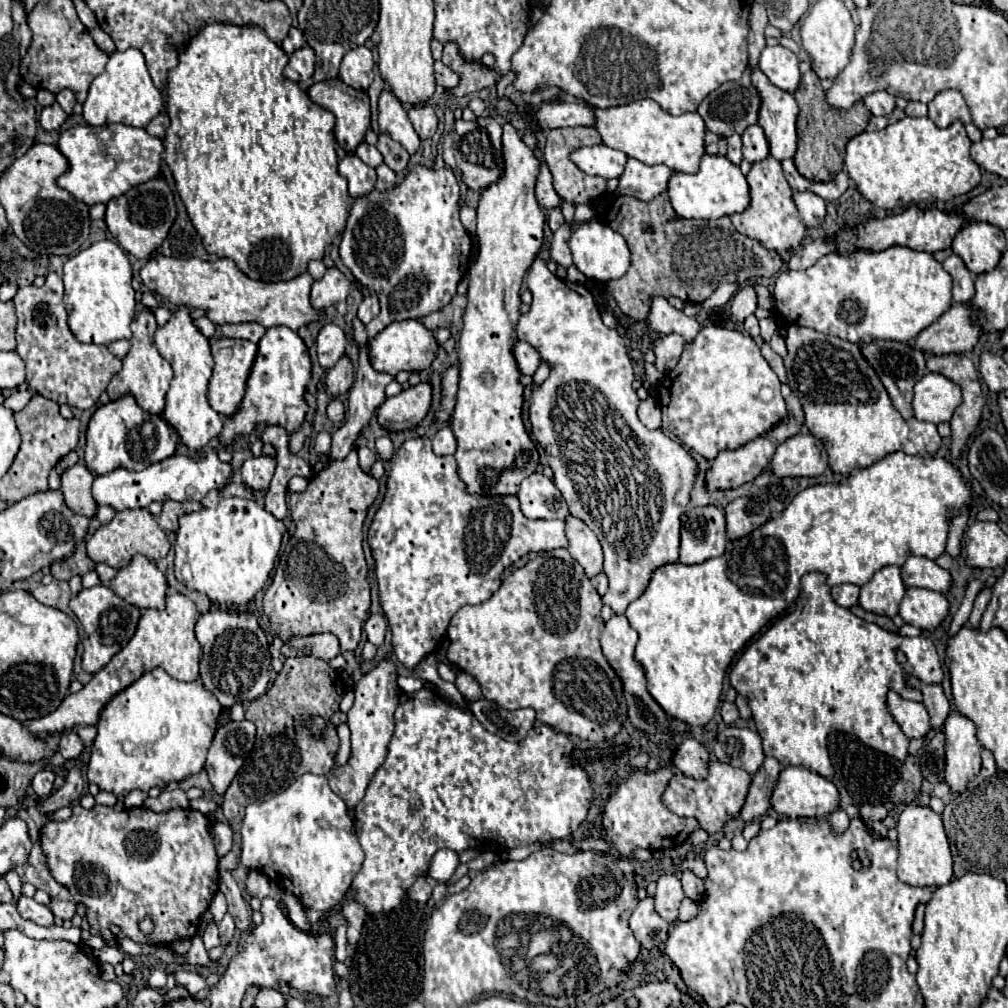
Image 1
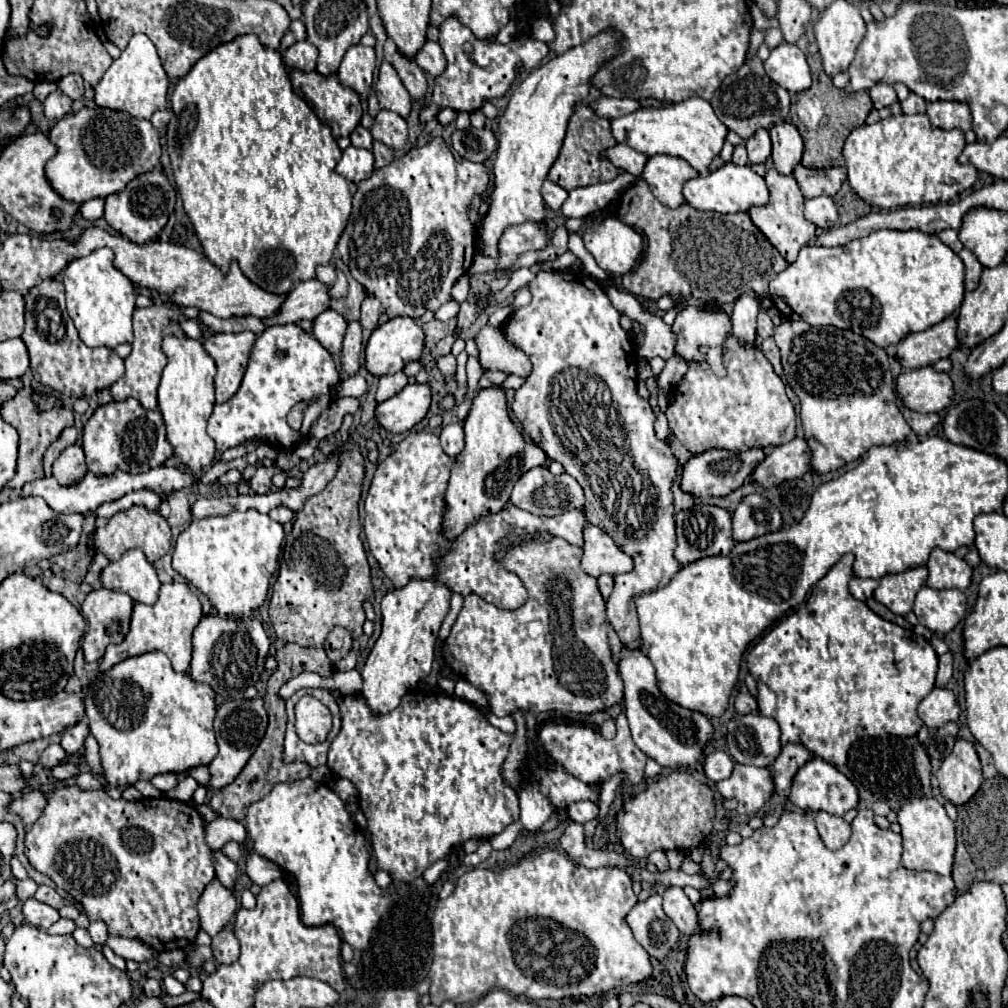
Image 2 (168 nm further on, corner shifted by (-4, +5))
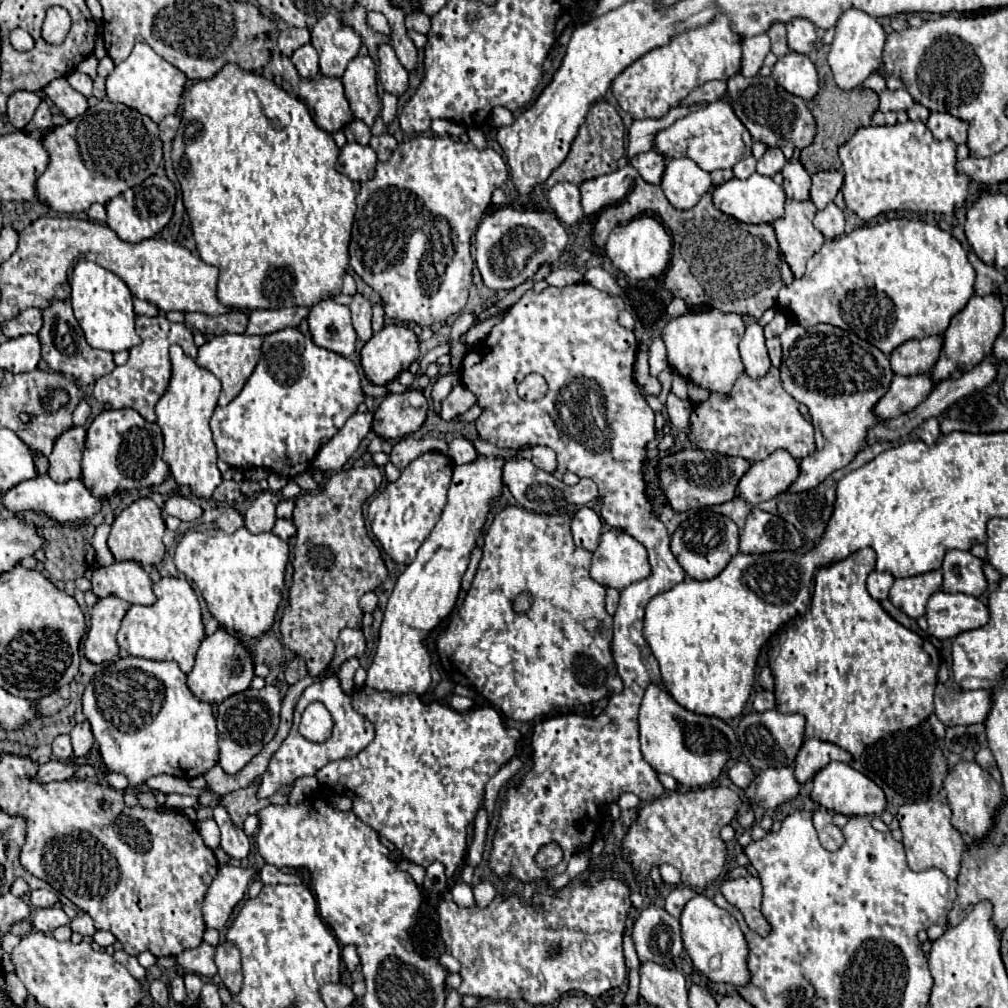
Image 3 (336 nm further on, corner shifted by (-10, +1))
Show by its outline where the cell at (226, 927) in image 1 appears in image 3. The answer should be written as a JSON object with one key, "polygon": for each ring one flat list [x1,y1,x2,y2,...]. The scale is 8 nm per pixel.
{"polygon":[[225,941,215,949,215,965,219,969,219,977,223,985,231,991,237,993,241,989,243,977,241,977,241,951,231,943]]}

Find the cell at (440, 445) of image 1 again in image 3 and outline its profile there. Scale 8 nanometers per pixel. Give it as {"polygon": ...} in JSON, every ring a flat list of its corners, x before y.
{"polygon":[[457,437,449,443,449,449,447,449,447,455,451,457,451,461,455,465,463,465,463,463,471,463,475,457,477,457,477,451,475,447,471,445,471,441,467,441,465,437]]}

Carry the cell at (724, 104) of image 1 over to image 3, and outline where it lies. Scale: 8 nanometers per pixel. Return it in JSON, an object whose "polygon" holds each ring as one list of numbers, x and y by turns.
{"polygon":[[737,73,727,81,727,93,731,95,729,103,735,115,741,119,741,123,747,127,755,141,761,141,765,145,777,145,783,151,803,149,813,141,815,123,805,101,793,93,787,93,771,77,745,77]]}

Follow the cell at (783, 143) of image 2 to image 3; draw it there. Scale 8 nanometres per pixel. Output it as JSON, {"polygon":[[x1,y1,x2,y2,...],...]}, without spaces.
{"polygon":[[795,151,795,155,791,159,787,159,785,167,783,167,783,189,787,193,787,197,793,199,809,199,809,173,805,171,805,167,799,161,799,153]]}

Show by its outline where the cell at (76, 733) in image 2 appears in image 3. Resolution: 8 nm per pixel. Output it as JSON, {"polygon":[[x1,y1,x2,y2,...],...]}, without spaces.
{"polygon":[[83,721,73,727,71,731,71,743,73,743,73,755,75,757,85,757,93,745,93,733,89,721]]}

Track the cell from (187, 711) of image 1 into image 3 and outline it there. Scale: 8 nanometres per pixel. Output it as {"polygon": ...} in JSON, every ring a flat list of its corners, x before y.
{"polygon":[[125,657,103,667,85,687,83,715,91,723,93,735,99,743,99,753,109,771,123,773,129,779,129,787,141,787,153,775,173,775,181,779,193,779,207,773,219,761,217,727,211,703,197,699,187,683,185,673,175,661,151,661,143,657]]}

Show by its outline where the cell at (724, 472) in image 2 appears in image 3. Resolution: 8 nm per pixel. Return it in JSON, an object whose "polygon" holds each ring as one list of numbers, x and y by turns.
{"polygon":[[683,449,681,453,667,455,665,459,661,459,657,467,669,505,675,511,687,511,731,501,735,497,741,477,749,471,751,463,743,457,727,457,721,453,701,449]]}

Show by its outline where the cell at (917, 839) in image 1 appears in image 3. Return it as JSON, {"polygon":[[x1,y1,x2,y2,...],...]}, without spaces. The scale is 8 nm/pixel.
{"polygon":[[943,801,907,803,899,807,897,819,903,831,903,845,905,845,909,869,923,871,923,869,935,867,935,869,941,869,949,879,955,879,959,873,959,863,961,863,961,853,965,849,965,841,951,823,949,805]]}

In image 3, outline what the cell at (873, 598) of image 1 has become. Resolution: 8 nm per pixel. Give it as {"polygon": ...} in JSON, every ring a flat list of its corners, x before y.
{"polygon":[[929,571,909,579,897,579,889,591,889,599,911,619,925,615,927,599,941,589,941,571]]}

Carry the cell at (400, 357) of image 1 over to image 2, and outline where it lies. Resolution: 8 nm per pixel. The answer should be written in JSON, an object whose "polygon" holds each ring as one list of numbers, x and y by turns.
{"polygon":[[395,317,389,319,387,323,379,325,365,347,365,369,375,375,375,377,383,377,383,375,391,375,401,371,407,363,417,361,423,353,423,331,421,327,411,319,411,317]]}

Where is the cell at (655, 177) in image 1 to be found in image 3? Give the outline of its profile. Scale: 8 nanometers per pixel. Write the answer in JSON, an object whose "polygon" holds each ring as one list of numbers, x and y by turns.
{"polygon":[[687,157,669,159,661,179,661,189,675,209,693,207,711,189,711,185,709,173,701,171,701,167]]}

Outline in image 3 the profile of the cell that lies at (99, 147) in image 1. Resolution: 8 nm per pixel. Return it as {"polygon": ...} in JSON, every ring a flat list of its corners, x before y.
{"polygon":[[107,97,91,105,85,115,53,127,43,145,51,155,45,173,37,179,39,199,55,211,81,213,93,203,105,205,125,189,151,177,163,159,157,125,135,109,111,103]]}

